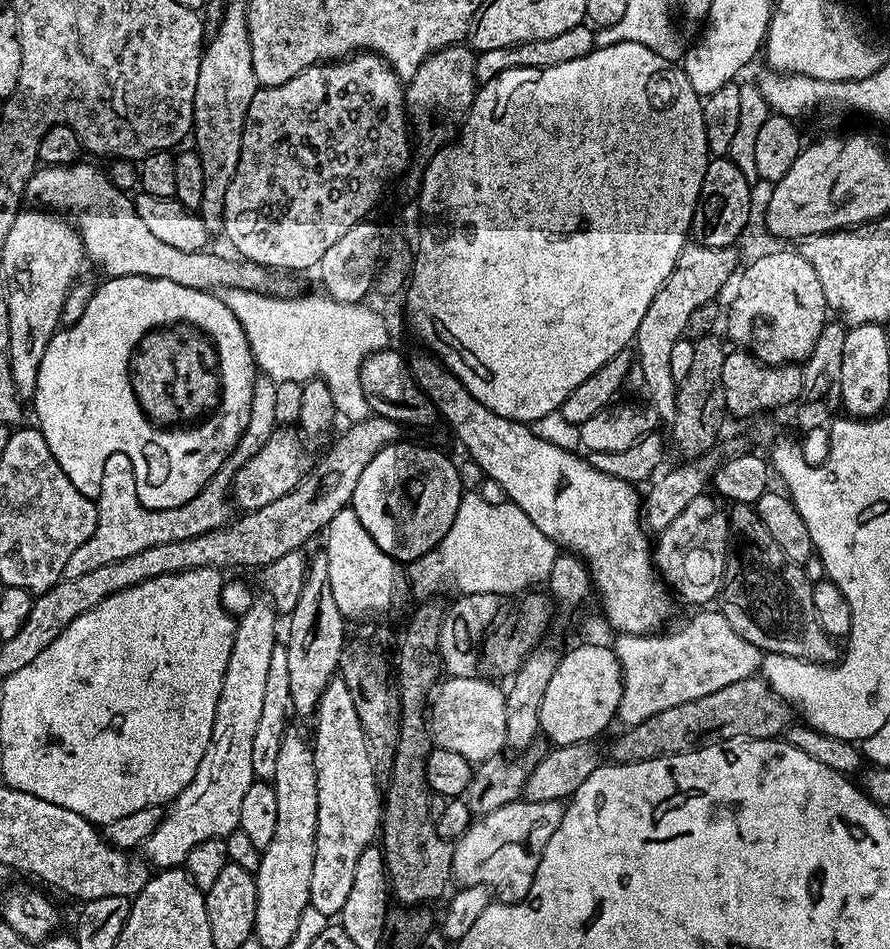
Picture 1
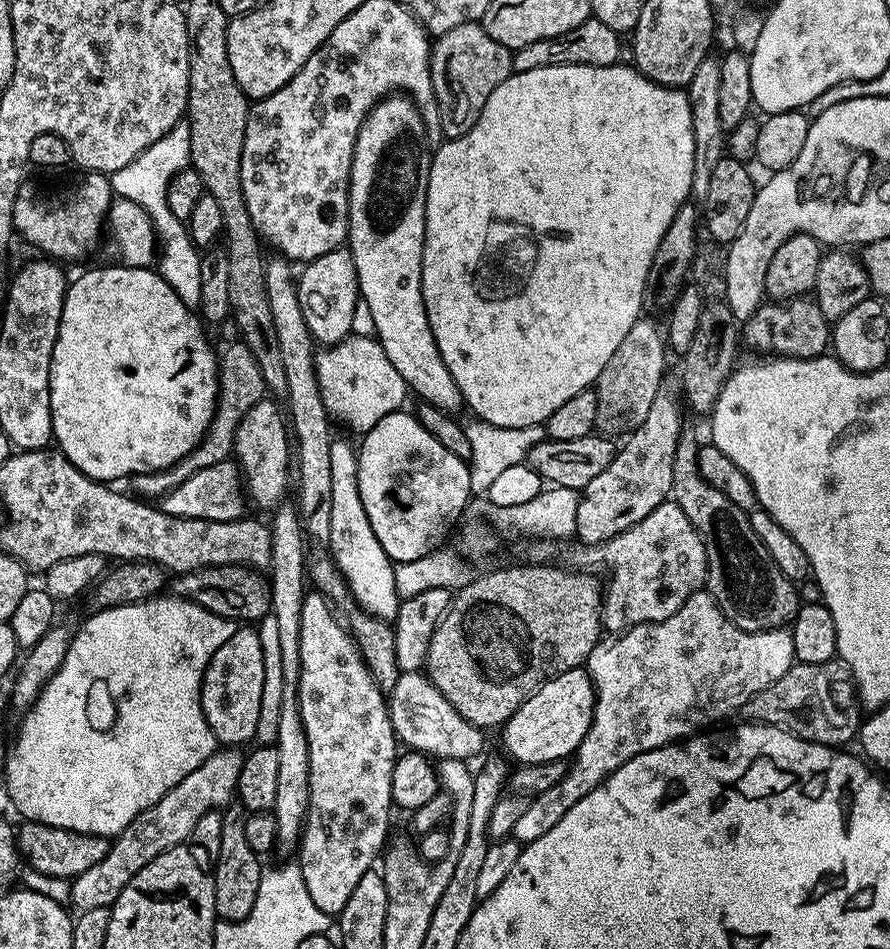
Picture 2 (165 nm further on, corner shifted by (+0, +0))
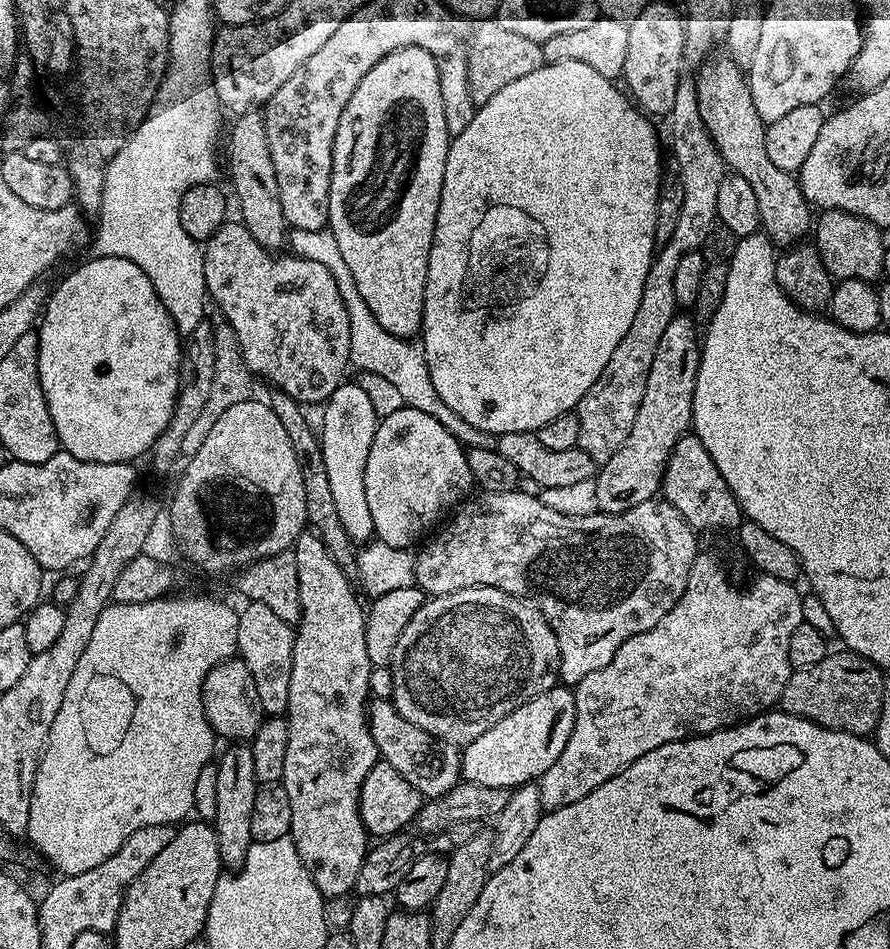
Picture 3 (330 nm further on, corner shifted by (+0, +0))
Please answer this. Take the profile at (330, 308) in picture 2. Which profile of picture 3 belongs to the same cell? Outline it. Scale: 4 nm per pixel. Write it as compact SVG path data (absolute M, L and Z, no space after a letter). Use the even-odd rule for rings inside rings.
M226 222L206 241L203 241L204 286L207 295L220 307L223 319L234 330L240 353L253 377L269 380L271 387L294 398L301 406L323 405L334 390L345 383L344 371L350 368L350 314L338 294L338 286L322 266L322 262L307 260L295 254L273 255L258 246L239 222Z

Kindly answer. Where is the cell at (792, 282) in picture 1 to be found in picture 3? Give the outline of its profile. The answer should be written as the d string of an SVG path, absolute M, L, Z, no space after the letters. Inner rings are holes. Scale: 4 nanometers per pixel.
M727 58L705 59L695 73L698 106L706 130L722 154L724 166L728 172L736 172L754 189L754 198L758 198L758 214L763 235L772 241L777 249L787 250L803 241L804 236L813 231L814 212L810 202L804 196L804 189L793 173L778 170L766 154L764 130L766 122L754 110L754 98L748 89L747 75Z

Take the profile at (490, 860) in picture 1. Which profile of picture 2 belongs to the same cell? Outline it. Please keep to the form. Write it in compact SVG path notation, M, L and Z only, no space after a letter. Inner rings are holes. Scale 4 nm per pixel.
M707 590L694 593L679 610L670 614L670 618L666 618L662 622L639 624L629 628L627 632L619 633L615 638L612 638L609 644L607 642L596 644L586 661L586 671L592 678L592 685L596 687L596 701L594 702L594 714L592 715L590 730L586 734L586 738L582 738L582 742L576 747L574 759L568 765L566 778L562 778L562 782L558 782L558 786L550 786L550 790L531 797L526 814L522 814L522 818L518 818L518 826L514 826L512 836L521 842L542 838L542 834L546 834L546 830L550 830L550 826L554 826L554 822L558 822L558 818L562 818L562 814L566 814L566 810L570 810L570 806L574 806L574 802L586 798L586 794L590 794L590 790L597 788L611 772L618 770L618 766L630 762L630 758L634 758L643 752L649 752L655 748L664 748L667 744L675 744L681 738L691 738L701 730L707 729L704 728L707 724L712 724L715 720L726 719L731 712L739 713L743 709L744 703L750 698L754 698L754 694L766 690L766 686L778 682L778 678L782 678L782 674L790 671L795 660L792 633L787 627L771 628L761 632L742 630L738 626L734 626L734 622L730 622L726 618L726 614L722 614L722 610L716 604L716 599Z

